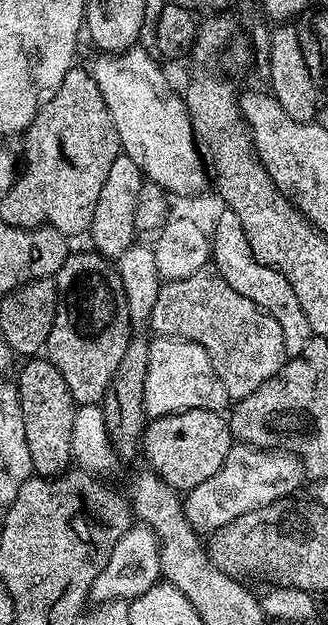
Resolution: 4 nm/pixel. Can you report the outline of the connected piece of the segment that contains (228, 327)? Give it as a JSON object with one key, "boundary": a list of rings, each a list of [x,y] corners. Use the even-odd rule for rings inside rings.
{"boundary":[[[214,267],[194,271],[194,275],[186,275],[186,279],[164,281],[154,303],[151,325],[153,334],[179,337],[181,341],[193,341],[199,345],[204,335],[210,335],[212,341],[216,339],[224,349],[228,349],[226,361],[230,361],[230,353],[234,353],[234,359],[238,359],[244,367],[242,377],[246,379],[226,379],[230,381],[228,396],[232,399],[258,391],[258,387],[273,377],[286,360],[278,319],[271,317],[265,309],[259,309],[250,299],[246,299],[246,295],[238,295],[238,291],[234,291],[234,287],[230,287],[230,283],[226,283]]]}

